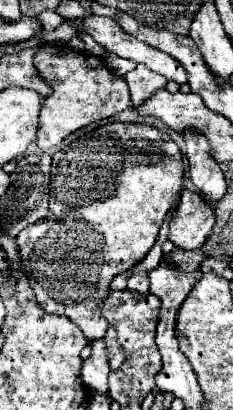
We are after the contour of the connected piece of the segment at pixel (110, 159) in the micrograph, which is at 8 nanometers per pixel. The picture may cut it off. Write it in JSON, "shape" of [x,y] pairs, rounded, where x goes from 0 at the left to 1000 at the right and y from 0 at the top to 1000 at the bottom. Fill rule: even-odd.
{"shape":[[[464,298],[446,307],[421,307],[403,317],[361,322],[352,332],[335,332],[326,341],[309,341],[292,356],[275,356],[266,366],[249,366],[223,380],[223,444],[215,444],[215,517],[197,532],[163,537],[137,551],[112,551],[86,571],[77,571],[77,605],[86,605],[86,624],[94,624],[94,659],[120,668],[129,693],[146,698],[146,717],[163,741],[197,756],[197,761],[232,761],[232,766],[275,766],[292,771],[318,790],[335,790],[352,800],[352,810],[369,815],[378,829],[412,829],[438,824],[464,790],[429,776],[429,746],[446,741],[446,727],[464,722],[472,707],[472,688],[489,673],[524,668],[532,659],[567,659],[627,620],[635,610],[661,600],[678,561],[704,541],[704,532],[721,527],[721,517],[738,512],[755,483],[773,478],[773,468],[790,463],[790,400],[781,400],[781,376],[773,361],[755,356],[747,341],[704,341],[704,322],[678,317],[670,307],[644,302],[541,302],[541,298]]]}

